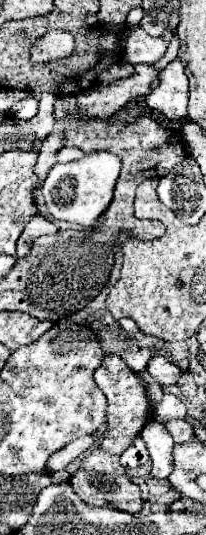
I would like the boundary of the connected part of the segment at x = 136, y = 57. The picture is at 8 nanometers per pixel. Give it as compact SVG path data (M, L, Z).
M133 28L127 32L123 42L123 58L129 64L155 64L167 50L163 40L149 36L143 28Z

